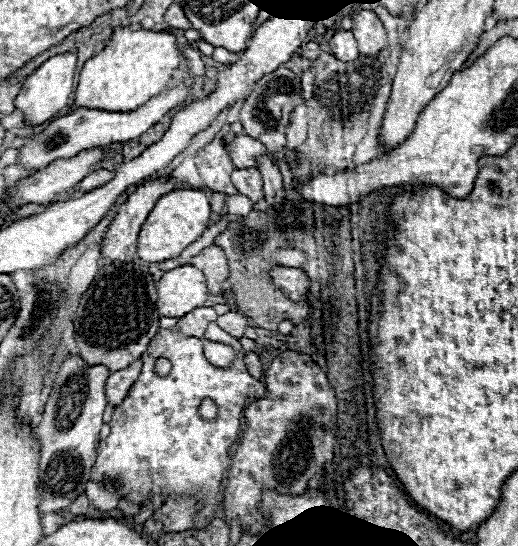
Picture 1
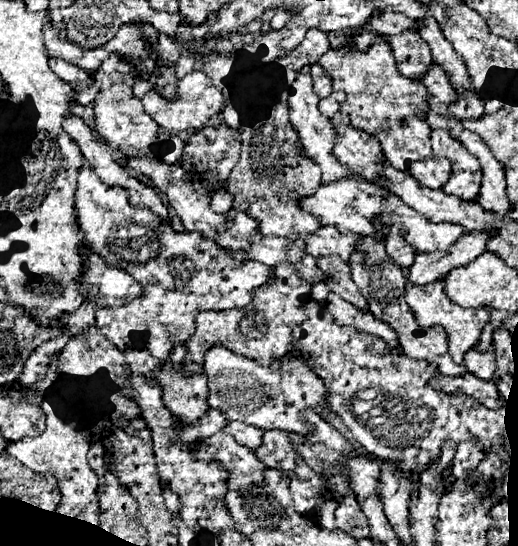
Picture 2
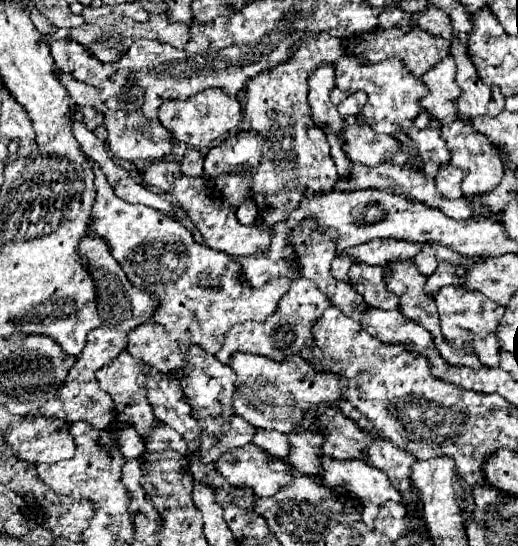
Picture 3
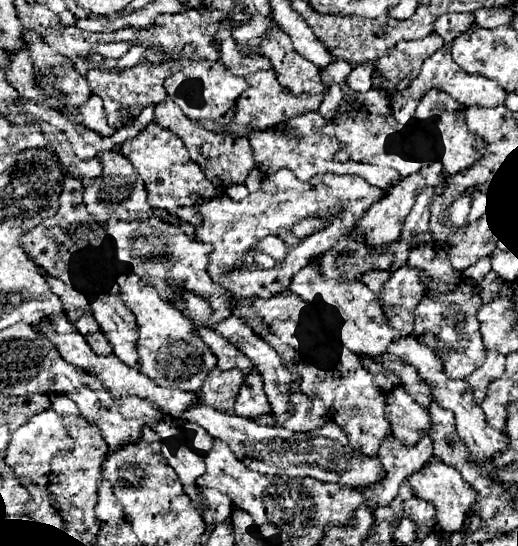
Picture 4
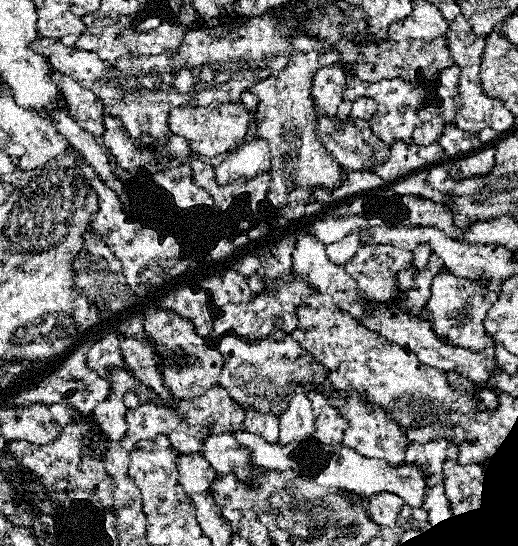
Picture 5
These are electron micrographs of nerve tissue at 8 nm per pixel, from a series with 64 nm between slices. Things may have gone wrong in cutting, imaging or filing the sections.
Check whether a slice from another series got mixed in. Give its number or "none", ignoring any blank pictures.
1

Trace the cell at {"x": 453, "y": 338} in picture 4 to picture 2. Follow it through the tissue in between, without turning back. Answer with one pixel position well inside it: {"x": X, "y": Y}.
{"x": 430, "y": 305}

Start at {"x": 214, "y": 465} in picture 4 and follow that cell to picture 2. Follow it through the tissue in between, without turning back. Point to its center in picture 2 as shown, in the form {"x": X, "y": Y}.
{"x": 265, "y": 514}

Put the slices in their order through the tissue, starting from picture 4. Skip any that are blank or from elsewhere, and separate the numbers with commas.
4, 5, 3, 2

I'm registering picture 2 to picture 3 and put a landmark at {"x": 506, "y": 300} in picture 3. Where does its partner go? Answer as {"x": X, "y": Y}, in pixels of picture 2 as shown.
{"x": 478, "y": 302}

